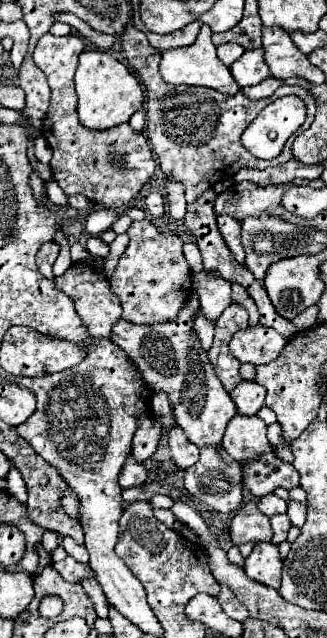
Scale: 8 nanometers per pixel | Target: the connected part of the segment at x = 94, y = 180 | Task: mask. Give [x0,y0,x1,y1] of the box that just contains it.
[33,33,155,209]

